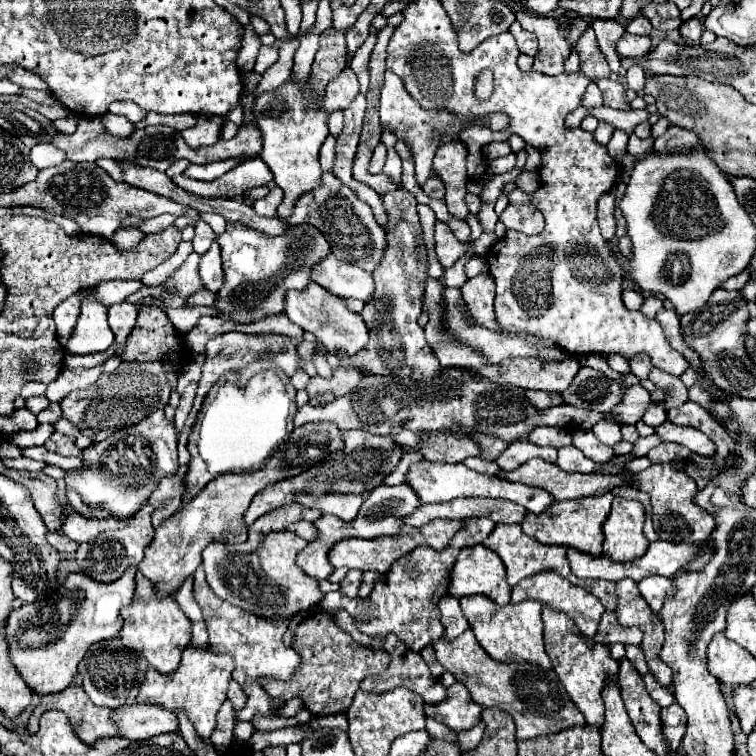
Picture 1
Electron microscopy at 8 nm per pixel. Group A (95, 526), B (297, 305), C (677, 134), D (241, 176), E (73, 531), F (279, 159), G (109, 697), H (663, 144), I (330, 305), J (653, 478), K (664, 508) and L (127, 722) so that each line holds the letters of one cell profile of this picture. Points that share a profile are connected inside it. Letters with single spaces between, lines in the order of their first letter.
A E
B I
C H
D
F
G
J K
L

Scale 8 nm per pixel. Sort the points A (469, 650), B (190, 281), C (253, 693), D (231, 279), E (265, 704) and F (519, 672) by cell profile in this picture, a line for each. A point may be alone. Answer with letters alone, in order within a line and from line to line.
A F
B
C E
D

